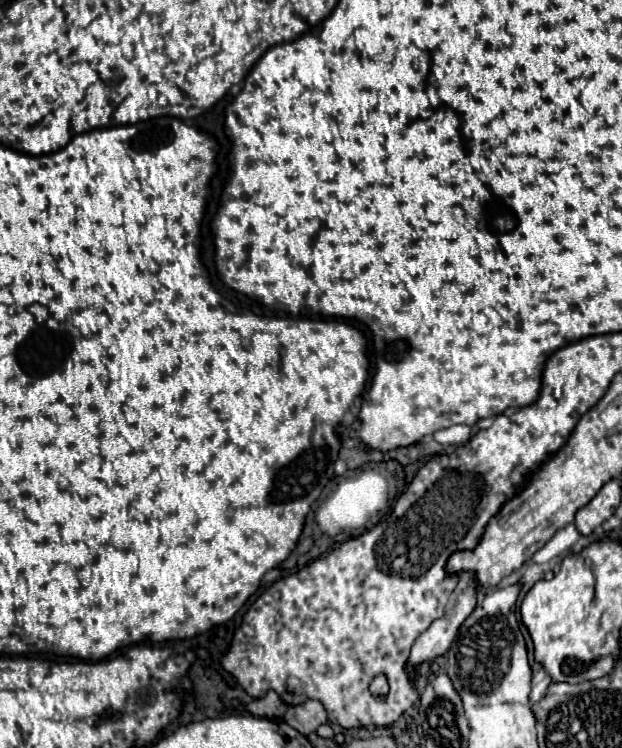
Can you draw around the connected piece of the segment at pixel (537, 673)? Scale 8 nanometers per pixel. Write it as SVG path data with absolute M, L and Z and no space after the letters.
M536 666L532 670L532 690L530 690L530 700L532 702L538 702L544 694L546 694L546 688L550 686L550 676L540 668Z

